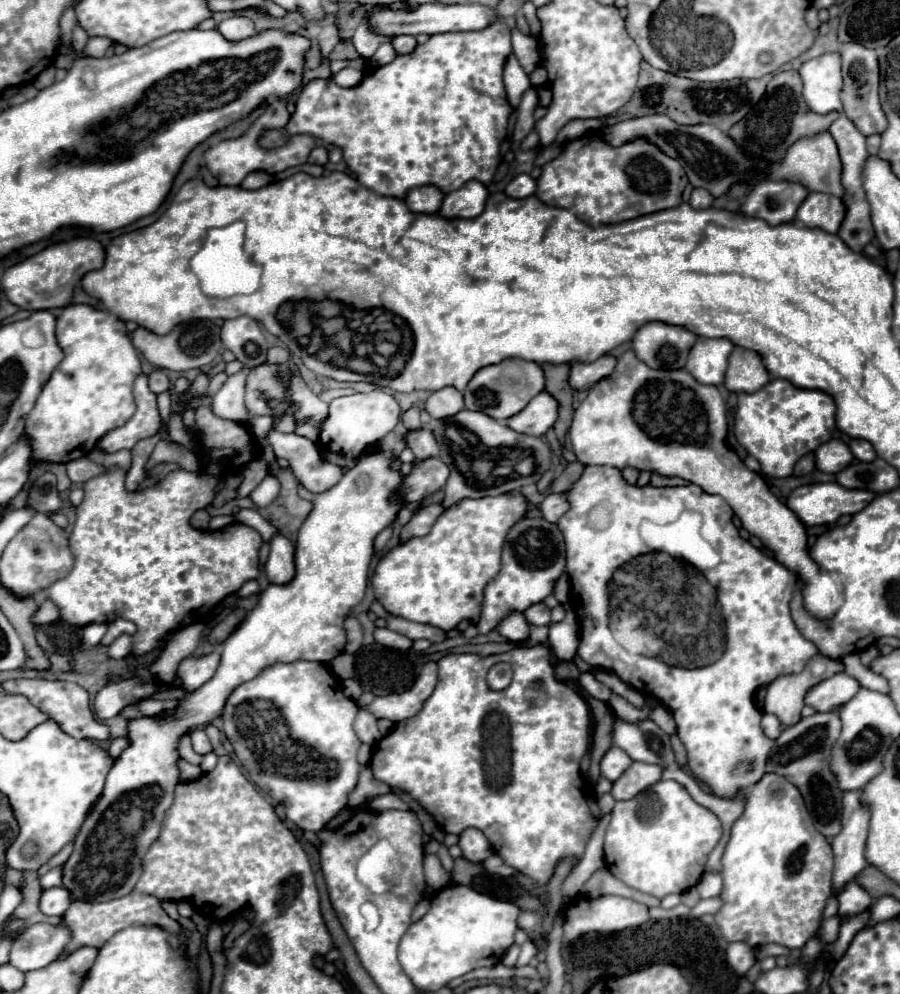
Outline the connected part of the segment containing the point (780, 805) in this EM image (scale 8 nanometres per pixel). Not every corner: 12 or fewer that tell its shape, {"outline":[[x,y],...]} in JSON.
{"outline":[[765,773],[723,853],[727,941],[801,949],[833,853]]}

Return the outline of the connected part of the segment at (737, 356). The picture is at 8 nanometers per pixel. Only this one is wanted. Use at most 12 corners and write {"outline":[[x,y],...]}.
{"outline":[[735,347],[725,387],[753,393],[769,383],[761,359]]}

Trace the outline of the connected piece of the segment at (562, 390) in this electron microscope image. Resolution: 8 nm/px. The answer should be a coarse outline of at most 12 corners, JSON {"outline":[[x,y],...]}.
{"outline":[[543,365],[545,391],[559,403],[555,421],[563,443],[573,417],[569,365]]}

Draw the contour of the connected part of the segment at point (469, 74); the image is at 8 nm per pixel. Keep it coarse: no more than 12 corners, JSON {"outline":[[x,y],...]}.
{"outline":[[507,23],[431,35],[289,123],[403,197],[489,185],[511,105]]}

